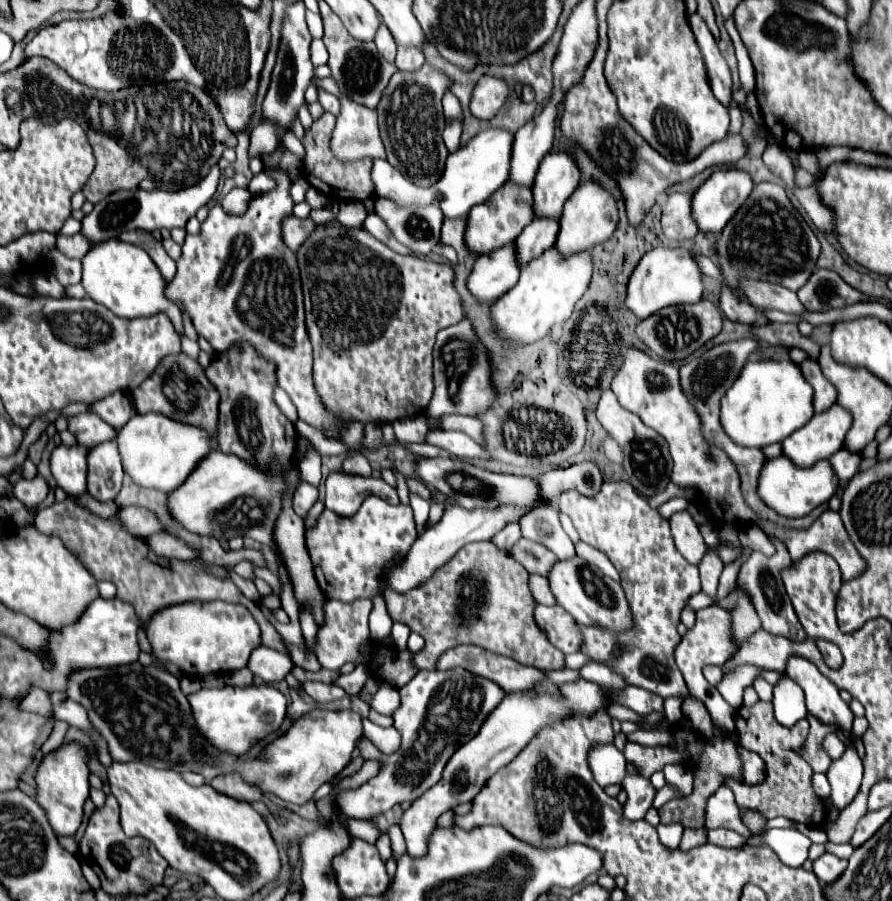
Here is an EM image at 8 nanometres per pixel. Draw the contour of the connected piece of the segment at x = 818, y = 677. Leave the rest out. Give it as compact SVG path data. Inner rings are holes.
M788 657L786 673L804 689L806 707L822 723L838 723L842 729L852 729L852 711L848 703L842 701L838 689L828 681L808 659Z

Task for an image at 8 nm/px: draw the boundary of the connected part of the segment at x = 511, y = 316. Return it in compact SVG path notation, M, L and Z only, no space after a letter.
M546 249L540 257L522 267L520 281L492 303L492 319L502 339L516 345L542 339L554 325L566 323L576 301L586 293L592 279L592 255L580 251L562 255L558 249Z

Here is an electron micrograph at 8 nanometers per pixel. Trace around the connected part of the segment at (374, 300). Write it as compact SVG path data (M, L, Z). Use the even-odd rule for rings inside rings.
M338 221L318 225L314 233L304 241L304 245L298 249L298 267L300 267L300 279L302 279L302 291L304 291L304 309L306 309L306 327L310 335L310 343L314 347L314 387L316 393L320 395L324 407L344 425L352 421L368 423L368 421L378 421L378 423L392 423L402 417L418 417L424 415L424 407L428 407L434 391L434 381L432 381L432 347L436 341L436 333L440 329L446 329L450 325L460 323L466 313L462 307L462 299L454 289L454 269L448 263L434 263L428 259L420 259L416 255L404 257L400 253L394 253L388 249L384 243L374 239L366 229L346 229Z

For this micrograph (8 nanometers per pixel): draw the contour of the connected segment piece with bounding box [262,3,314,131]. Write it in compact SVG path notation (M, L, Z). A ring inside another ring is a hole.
M294 3L286 9L286 19L282 25L282 41L280 41L276 67L272 73L272 83L262 103L264 119L276 121L282 127L282 131L288 131L292 127L292 121L300 105L304 103L304 91L310 85L310 79L314 77L314 65L310 61L310 43L312 43L312 37L304 21L304 3Z

